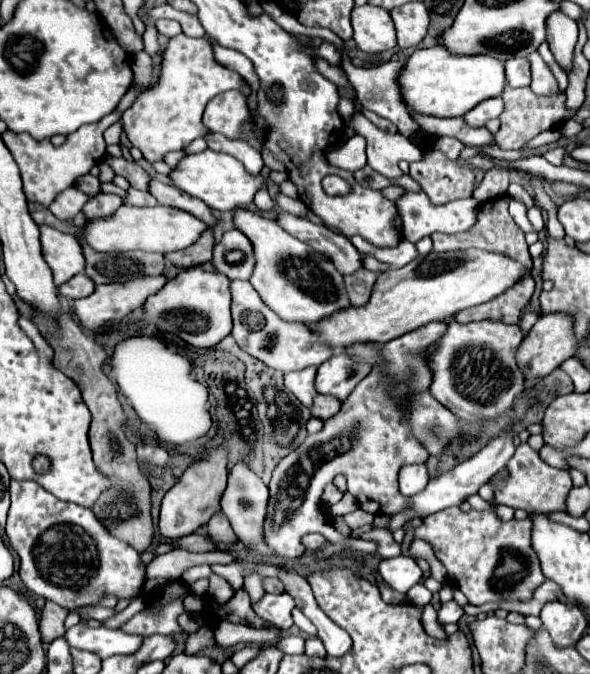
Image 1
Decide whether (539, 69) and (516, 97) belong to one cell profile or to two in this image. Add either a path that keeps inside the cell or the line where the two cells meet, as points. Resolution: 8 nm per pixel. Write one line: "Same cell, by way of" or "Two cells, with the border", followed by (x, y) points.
Two cells, with the border (530, 87), (530, 90), (532, 90), (534, 94), (537, 94), (541, 97), (556, 97), (557, 95), (560, 95), (564, 92)

